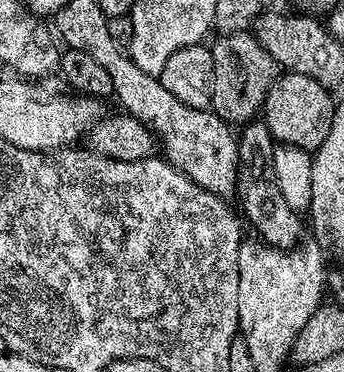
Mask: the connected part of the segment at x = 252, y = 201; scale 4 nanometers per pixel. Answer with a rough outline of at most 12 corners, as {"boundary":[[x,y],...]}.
{"boundary":[[263,122],[239,140],[237,201],[260,241],[299,242],[300,215],[281,195]]}

